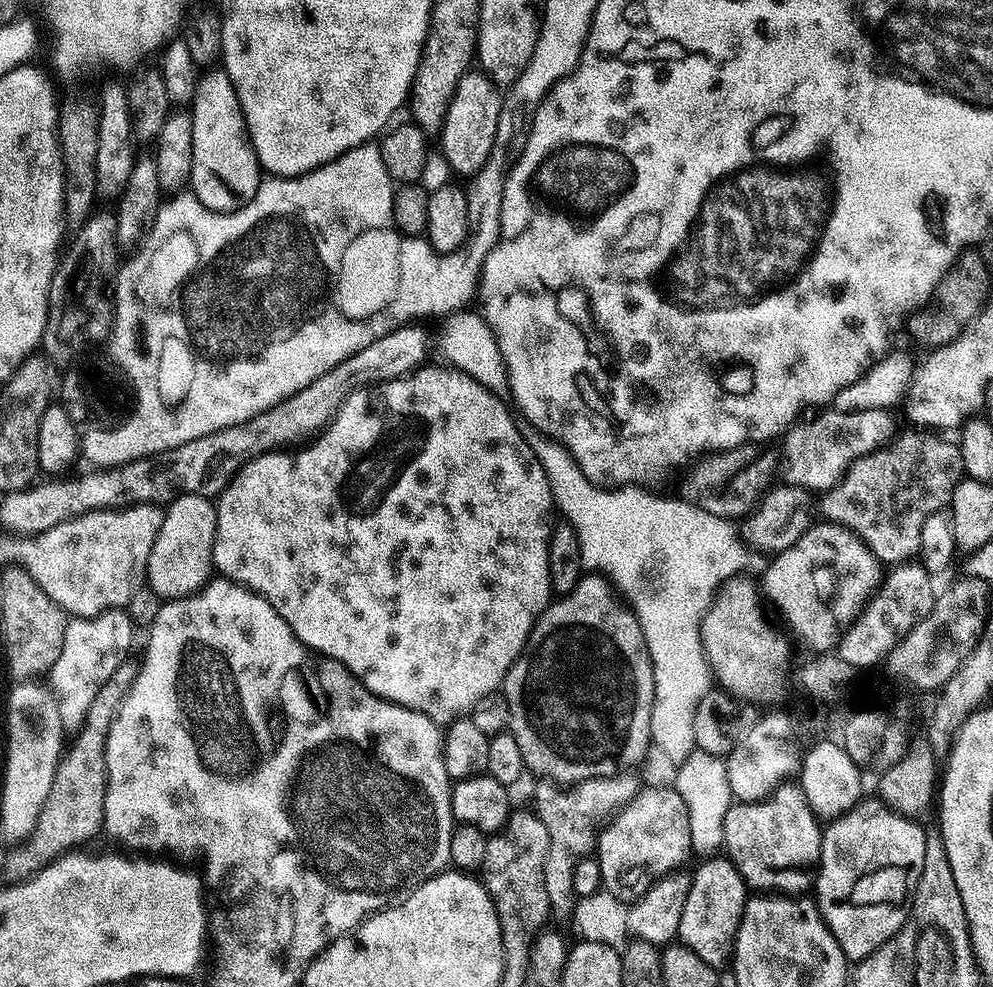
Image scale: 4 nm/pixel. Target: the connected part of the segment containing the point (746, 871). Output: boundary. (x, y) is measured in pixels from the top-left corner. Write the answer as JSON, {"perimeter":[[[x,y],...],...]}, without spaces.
{"perimeter":[[[785,782],[764,800],[732,803],[726,810],[723,851],[749,889],[799,897],[816,883],[821,835],[821,821],[810,810],[799,783]]]}

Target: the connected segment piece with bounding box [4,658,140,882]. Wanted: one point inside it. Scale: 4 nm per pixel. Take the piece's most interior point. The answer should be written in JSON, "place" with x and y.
{"place":[73,813]}

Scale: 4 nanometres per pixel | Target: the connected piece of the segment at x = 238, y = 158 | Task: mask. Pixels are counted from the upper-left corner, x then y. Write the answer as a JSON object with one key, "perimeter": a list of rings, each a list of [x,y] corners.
{"perimeter":[[[213,67],[197,79],[190,115],[194,126],[190,191],[211,212],[237,212],[254,198],[262,179],[262,169],[248,137],[234,82],[230,82],[223,67]]]}

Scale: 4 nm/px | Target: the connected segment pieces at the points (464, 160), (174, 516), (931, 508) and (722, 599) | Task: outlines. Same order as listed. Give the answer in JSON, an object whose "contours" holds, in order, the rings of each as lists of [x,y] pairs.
{"contours":[[[[469,70],[458,82],[456,93],[452,96],[446,110],[444,128],[438,134],[438,140],[444,147],[444,156],[460,172],[472,174],[488,159],[496,141],[498,118],[500,117],[501,89],[485,76],[483,71]]],[[[184,494],[164,508],[162,530],[150,550],[147,587],[160,595],[161,601],[182,600],[208,583],[214,572],[212,551],[216,541],[216,506],[209,497]]],[[[920,430],[917,436],[901,435],[891,444],[882,447],[877,452],[866,454],[855,460],[848,473],[840,482],[828,489],[818,502],[818,512],[833,524],[849,528],[854,535],[859,536],[872,553],[879,558],[881,565],[895,566],[915,561],[922,546],[922,525],[930,514],[943,512],[951,505],[952,495],[961,480],[965,479],[962,466],[962,454],[959,443],[943,440],[943,435],[933,434],[928,430]]],[[[741,574],[733,579],[727,580],[720,588],[720,591],[716,593],[716,597],[713,598],[712,604],[706,610],[706,614],[702,618],[700,623],[700,637],[702,638],[702,646],[704,647],[704,653],[706,654],[706,662],[708,663],[709,670],[712,671],[712,679],[723,691],[730,693],[736,697],[737,700],[748,704],[772,704],[768,706],[780,706],[784,699],[788,696],[788,671],[792,668],[792,648],[788,645],[788,640],[775,628],[774,625],[768,621],[768,616],[764,613],[764,608],[760,605],[760,598],[762,600],[762,592],[752,580],[747,580],[747,575]]]]}

